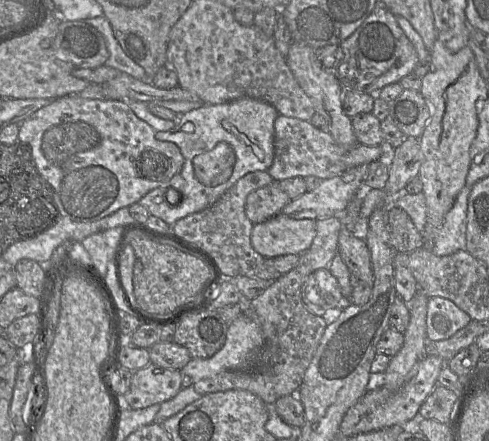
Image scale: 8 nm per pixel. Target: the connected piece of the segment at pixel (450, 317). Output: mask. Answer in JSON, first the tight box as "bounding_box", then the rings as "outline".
{"bounding_box":[427,297,471,341],"outline":[[[430,297],[427,305],[427,338],[431,341],[449,339],[471,320],[471,317],[451,300]]]}

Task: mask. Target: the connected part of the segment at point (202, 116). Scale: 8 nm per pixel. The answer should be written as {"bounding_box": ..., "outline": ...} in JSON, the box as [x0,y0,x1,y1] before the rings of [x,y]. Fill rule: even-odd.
{"bounding_box":[138,97,278,226],"outline":[[[242,97],[223,104],[203,104],[184,113],[172,130],[155,132],[157,140],[172,142],[178,146],[184,158],[181,170],[170,179],[166,187],[151,190],[138,203],[145,207],[150,215],[172,226],[178,220],[214,204],[247,173],[267,171],[274,158],[274,122],[278,115],[274,106],[251,97]],[[187,121],[194,125],[193,132],[182,131],[181,125]]]}

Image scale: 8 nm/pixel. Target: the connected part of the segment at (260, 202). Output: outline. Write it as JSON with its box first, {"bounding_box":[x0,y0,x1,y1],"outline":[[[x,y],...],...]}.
{"bounding_box":[245,182,290,225],"outline":[[[273,182],[248,194],[245,201],[245,213],[255,225],[262,223],[276,214],[290,202],[290,197]]]}

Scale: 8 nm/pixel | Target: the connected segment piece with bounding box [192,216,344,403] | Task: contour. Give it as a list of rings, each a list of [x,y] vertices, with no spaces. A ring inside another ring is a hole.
[[[339,216],[316,220],[316,235],[310,248],[301,254],[298,265],[287,274],[278,277],[258,297],[243,305],[243,313],[260,326],[263,344],[253,356],[253,367],[229,370],[211,378],[196,381],[192,386],[200,395],[227,390],[246,390],[258,396],[264,403],[275,403],[286,395],[296,395],[306,369],[320,343],[327,322],[322,316],[310,313],[301,298],[301,288],[310,274],[328,269],[339,253],[339,233],[344,226]]]

